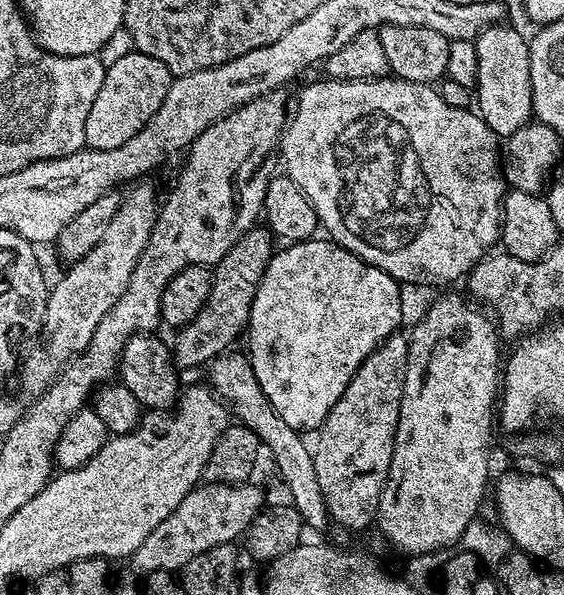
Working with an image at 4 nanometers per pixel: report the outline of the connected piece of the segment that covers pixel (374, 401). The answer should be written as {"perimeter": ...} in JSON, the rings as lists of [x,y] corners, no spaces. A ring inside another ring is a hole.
{"perimeter":[[[394,333],[386,337],[375,350],[367,357],[367,361],[363,361],[363,365],[359,365],[359,369],[355,373],[355,377],[351,377],[351,381],[347,385],[347,389],[343,389],[343,397],[339,397],[339,401],[335,401],[335,405],[331,409],[331,413],[327,413],[325,422],[321,424],[316,432],[317,447],[312,448],[313,460],[315,461],[315,473],[319,477],[319,489],[325,498],[325,508],[329,511],[329,518],[334,524],[338,523],[341,527],[350,527],[353,531],[361,531],[368,523],[372,524],[377,518],[377,506],[379,505],[379,497],[383,493],[383,485],[387,481],[387,473],[391,465],[391,457],[393,456],[393,446],[395,445],[395,433],[399,425],[399,409],[403,401],[403,381],[407,373],[407,353],[409,352],[409,340],[404,334]]]}

